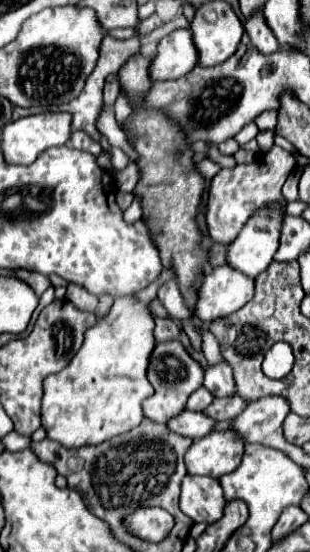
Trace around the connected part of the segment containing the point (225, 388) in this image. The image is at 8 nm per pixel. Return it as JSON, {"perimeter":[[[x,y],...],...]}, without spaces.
{"perimeter":[[[219,361],[215,365],[209,365],[205,369],[205,383],[207,389],[211,389],[211,393],[215,393],[215,397],[227,397],[231,393],[235,393],[235,381],[233,381],[233,373],[227,361]]]}

